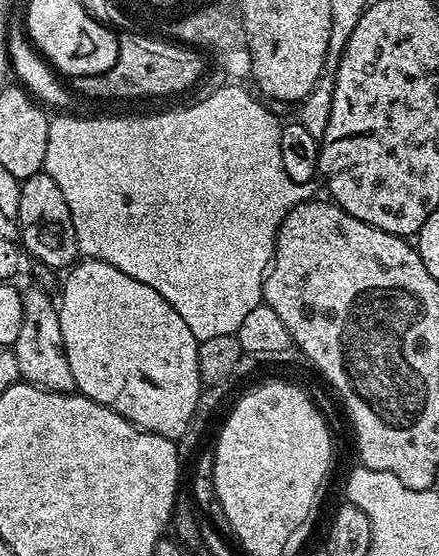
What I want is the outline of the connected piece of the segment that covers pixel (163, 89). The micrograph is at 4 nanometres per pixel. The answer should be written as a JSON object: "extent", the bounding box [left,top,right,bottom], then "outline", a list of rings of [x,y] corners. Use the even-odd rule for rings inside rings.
{"extent":[70,33,204,99],"outline":[[[124,33],[119,36],[120,48],[114,65],[106,73],[97,75],[77,75],[71,80],[70,90],[73,96],[85,95],[88,99],[144,99],[147,95],[176,95],[187,87],[192,87],[204,71],[201,52],[185,47],[175,41],[163,43],[160,39],[151,39],[147,33]]]}

